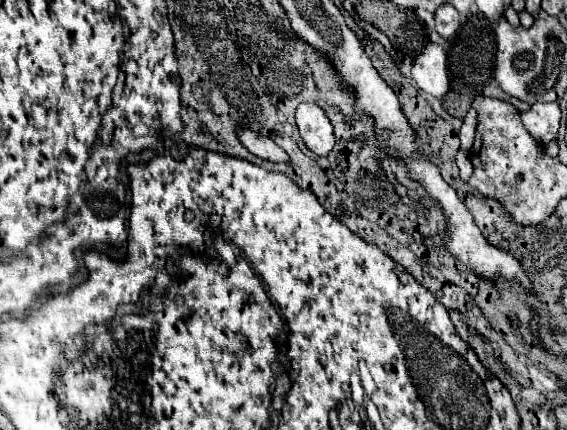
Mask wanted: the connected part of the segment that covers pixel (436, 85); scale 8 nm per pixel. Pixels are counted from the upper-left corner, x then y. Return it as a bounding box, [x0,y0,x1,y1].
[412,44,450,98]

